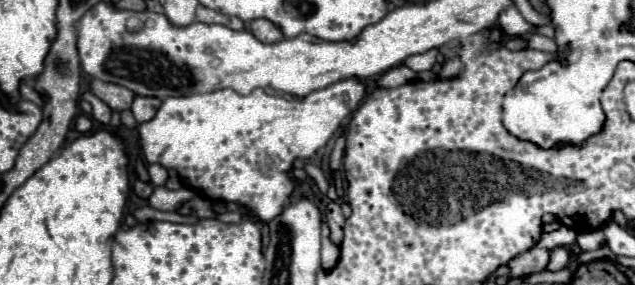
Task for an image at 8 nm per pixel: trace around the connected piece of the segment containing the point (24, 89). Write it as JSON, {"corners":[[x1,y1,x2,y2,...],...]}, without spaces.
{"corners":[[23,82,21,84,21,98,23,100,31,100,31,102,35,102,37,106,43,106,43,96,39,96,39,92,35,92,35,86,33,86,33,82]]}

